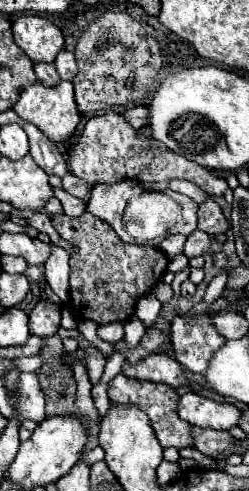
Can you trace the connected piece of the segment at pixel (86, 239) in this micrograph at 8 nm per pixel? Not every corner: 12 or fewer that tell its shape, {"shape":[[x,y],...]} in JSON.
{"shape":[[53,216],[75,246],[75,320],[125,322],[167,268],[103,220]]}

